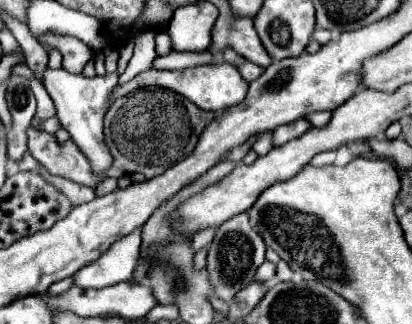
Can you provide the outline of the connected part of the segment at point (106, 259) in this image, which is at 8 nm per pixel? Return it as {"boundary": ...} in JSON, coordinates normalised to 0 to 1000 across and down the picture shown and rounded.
{"boundary":[[[345,704],[301,728],[252,778],[223,815],[209,815],[175,852],[175,877],[189,889],[257,889],[286,870],[306,870],[320,858],[320,840],[335,815],[345,753]]]}

